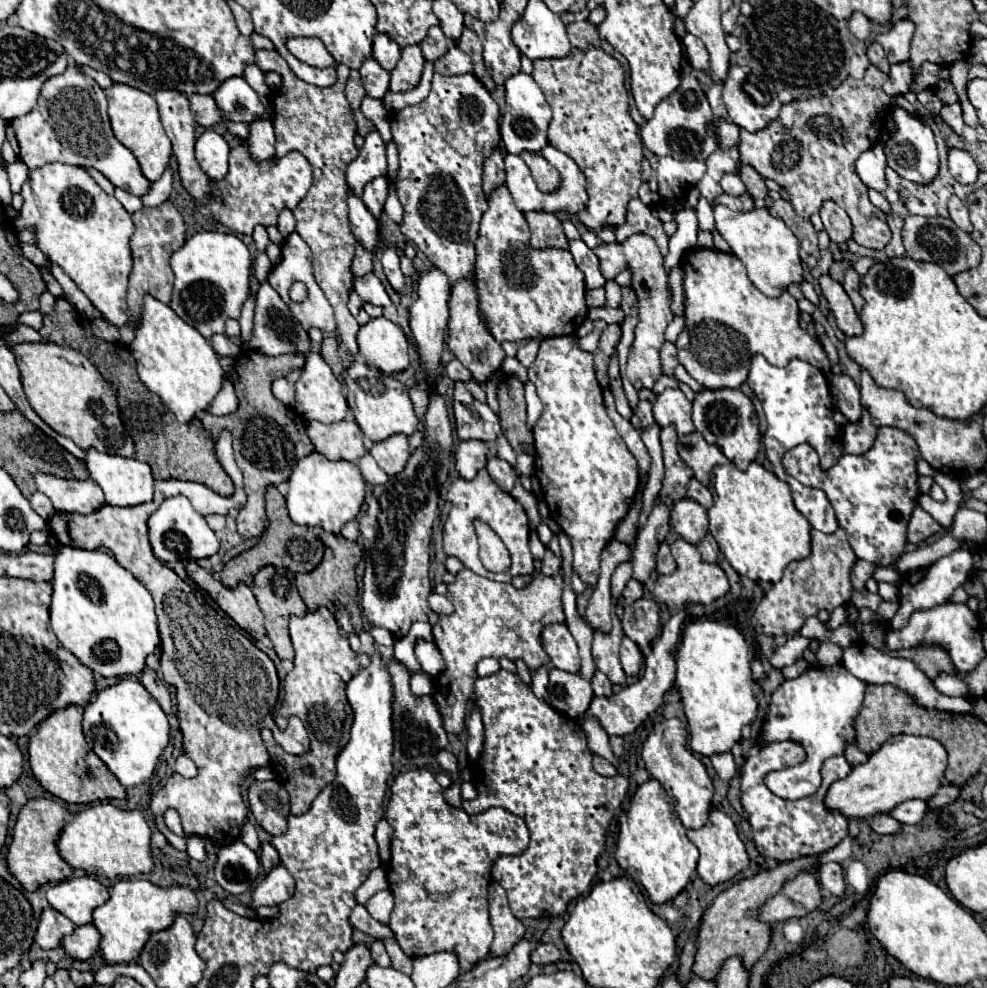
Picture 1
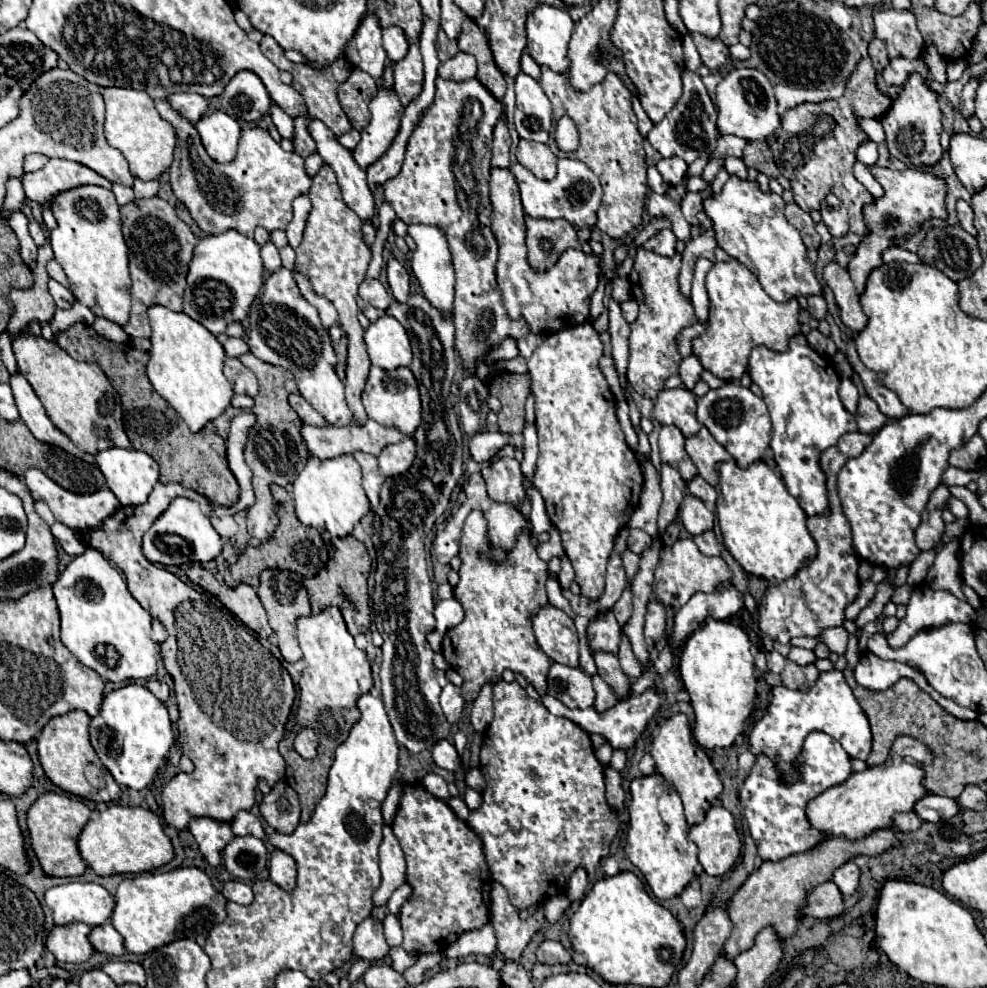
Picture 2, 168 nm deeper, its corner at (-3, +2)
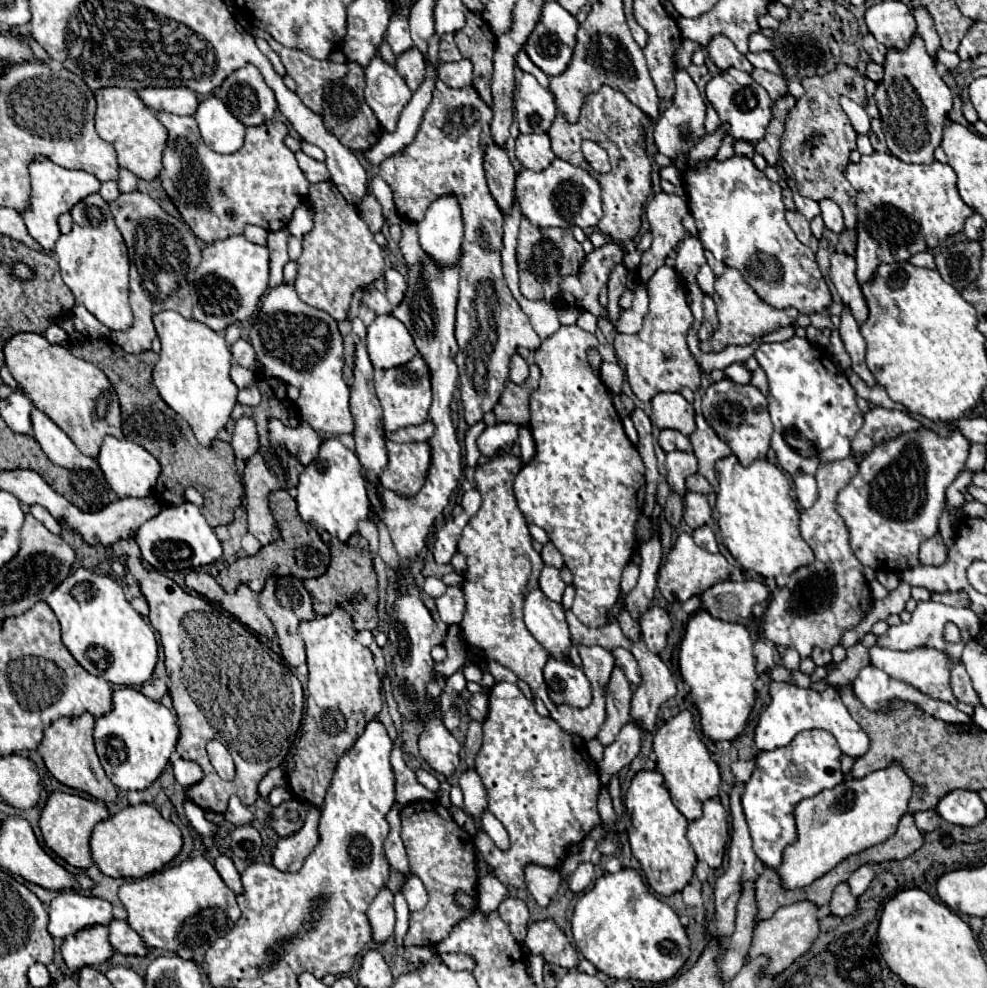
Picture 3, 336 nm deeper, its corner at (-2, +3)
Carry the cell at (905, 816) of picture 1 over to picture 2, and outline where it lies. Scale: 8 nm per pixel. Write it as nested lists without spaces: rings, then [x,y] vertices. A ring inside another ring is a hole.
[[[926,794],[924,798],[920,798],[916,802],[914,812],[926,822],[940,822],[940,820],[950,820],[950,818],[958,816],[960,804],[958,804],[956,798]]]

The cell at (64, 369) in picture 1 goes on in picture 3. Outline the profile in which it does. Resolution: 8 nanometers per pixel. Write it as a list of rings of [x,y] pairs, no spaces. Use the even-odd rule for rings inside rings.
[[[37,333],[13,335],[5,343],[3,353],[11,375],[31,403],[37,405],[55,425],[59,425],[81,453],[97,457],[107,435],[123,439],[117,393],[99,367],[75,357],[63,345],[51,345],[43,335]]]

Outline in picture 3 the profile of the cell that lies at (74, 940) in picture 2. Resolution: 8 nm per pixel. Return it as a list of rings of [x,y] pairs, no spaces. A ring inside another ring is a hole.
[[[85,927],[63,939],[61,955],[71,969],[101,965],[113,953],[107,939],[107,927]]]

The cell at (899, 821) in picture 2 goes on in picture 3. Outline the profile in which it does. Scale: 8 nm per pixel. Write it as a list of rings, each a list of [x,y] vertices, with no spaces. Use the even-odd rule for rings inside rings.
[[[917,811],[913,817],[919,831],[933,831],[939,827],[939,815],[935,811]]]

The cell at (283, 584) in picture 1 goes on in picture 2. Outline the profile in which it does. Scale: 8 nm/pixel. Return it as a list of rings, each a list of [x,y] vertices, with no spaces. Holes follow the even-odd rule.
[[[264,570],[260,576],[258,598],[262,600],[262,606],[266,608],[274,634],[278,636],[278,648],[280,648],[284,660],[298,662],[302,658],[302,650],[300,650],[298,638],[296,638],[296,620],[300,616],[310,616],[308,592],[302,586],[302,576],[298,576],[296,572],[288,572],[288,570]]]

